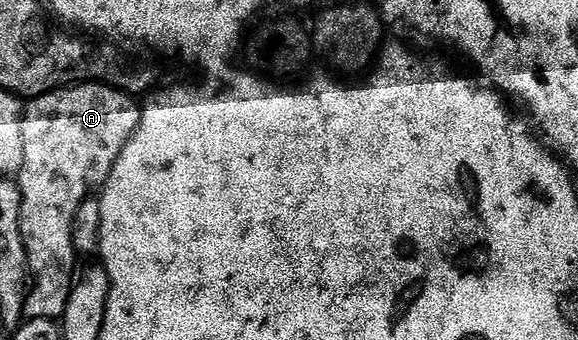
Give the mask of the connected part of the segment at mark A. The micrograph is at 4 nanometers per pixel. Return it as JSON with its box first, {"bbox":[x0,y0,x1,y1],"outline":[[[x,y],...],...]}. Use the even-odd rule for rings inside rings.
{"bbox":[17,82,143,319],"outline":[[[85,82],[42,94],[30,99],[22,107],[21,136],[25,156],[17,175],[19,191],[23,197],[21,216],[24,223],[29,224],[30,253],[39,254],[39,263],[36,266],[34,263],[33,266],[33,281],[29,286],[27,303],[23,305],[27,318],[62,319],[71,287],[77,278],[77,255],[73,244],[75,213],[92,193],[91,186],[99,188],[107,181],[113,172],[113,164],[117,164],[117,156],[121,156],[133,132],[137,132],[143,112],[140,103],[135,102],[138,101],[124,90],[115,90],[112,86],[104,86],[102,82]]]}

